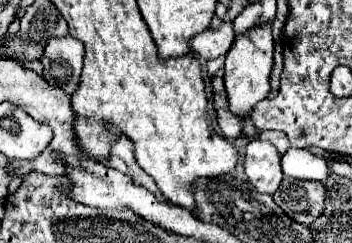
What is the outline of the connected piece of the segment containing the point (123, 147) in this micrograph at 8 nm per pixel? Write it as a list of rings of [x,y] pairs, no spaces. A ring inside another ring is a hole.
[[[108,126],[108,130],[112,134],[116,134],[116,140],[112,142],[112,148],[110,148],[110,154],[106,158],[94,158],[94,162],[102,162],[104,166],[108,168],[114,168],[114,170],[120,170],[124,174],[128,174],[136,184],[142,184],[144,188],[148,188],[156,198],[162,198],[162,202],[166,204],[172,204],[168,202],[164,196],[160,196],[160,190],[158,186],[152,182],[152,178],[148,174],[144,174],[134,158],[134,146],[132,146],[132,140],[126,138],[124,134],[120,134],[120,130],[116,126]]]

